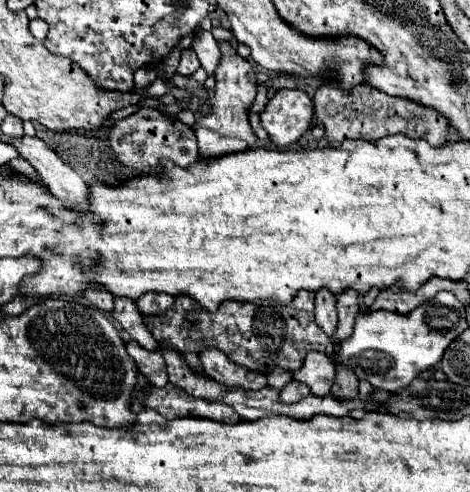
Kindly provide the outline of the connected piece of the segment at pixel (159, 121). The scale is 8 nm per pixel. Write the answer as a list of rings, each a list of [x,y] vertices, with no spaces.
[[[142,107],[138,113],[118,121],[110,129],[110,145],[120,163],[132,167],[136,173],[156,173],[160,159],[170,159],[180,167],[188,167],[198,159],[198,145],[194,131],[184,127],[174,115],[168,117],[158,109]]]

